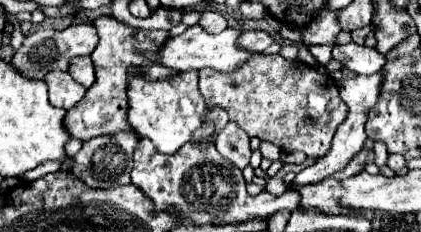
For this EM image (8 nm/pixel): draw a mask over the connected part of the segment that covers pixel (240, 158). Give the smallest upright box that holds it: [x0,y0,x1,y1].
[215,123,251,169]

